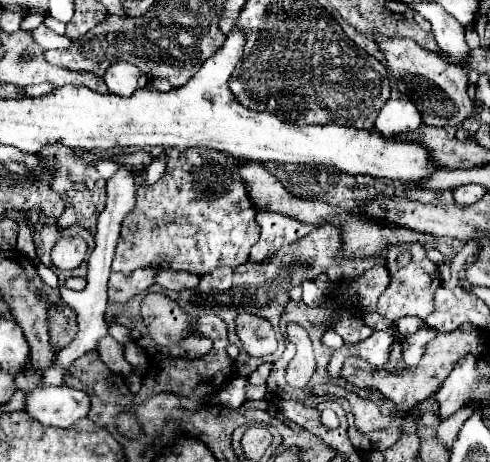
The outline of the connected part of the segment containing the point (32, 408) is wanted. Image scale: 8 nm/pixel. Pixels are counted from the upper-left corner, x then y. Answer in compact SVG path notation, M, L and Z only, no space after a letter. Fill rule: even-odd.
M24 370L16 376L16 386L26 390L26 412L38 418L44 426L70 428L90 412L90 398L86 392L70 386L40 386L40 370Z

